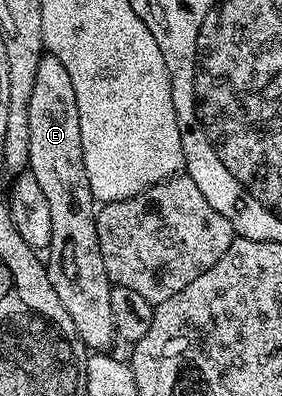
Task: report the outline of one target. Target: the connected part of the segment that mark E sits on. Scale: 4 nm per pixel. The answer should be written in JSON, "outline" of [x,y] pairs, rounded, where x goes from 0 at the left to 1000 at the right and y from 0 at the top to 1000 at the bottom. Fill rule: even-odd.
{"outline":[[[177,136],[152,139],[131,167],[117,237],[103,245],[103,437],[174,510],[184,601],[160,619],[160,664],[174,712],[188,712],[188,742],[216,753],[216,773],[230,773],[245,803],[259,803],[259,823],[294,876],[326,891],[379,889],[390,869],[415,859],[394,770],[401,720],[372,682],[372,652],[358,652],[358,611],[344,601],[344,510],[330,500],[330,480],[316,480],[316,439],[301,439],[273,237],[259,237],[259,207],[245,197],[245,177],[230,177],[230,157]]]}

